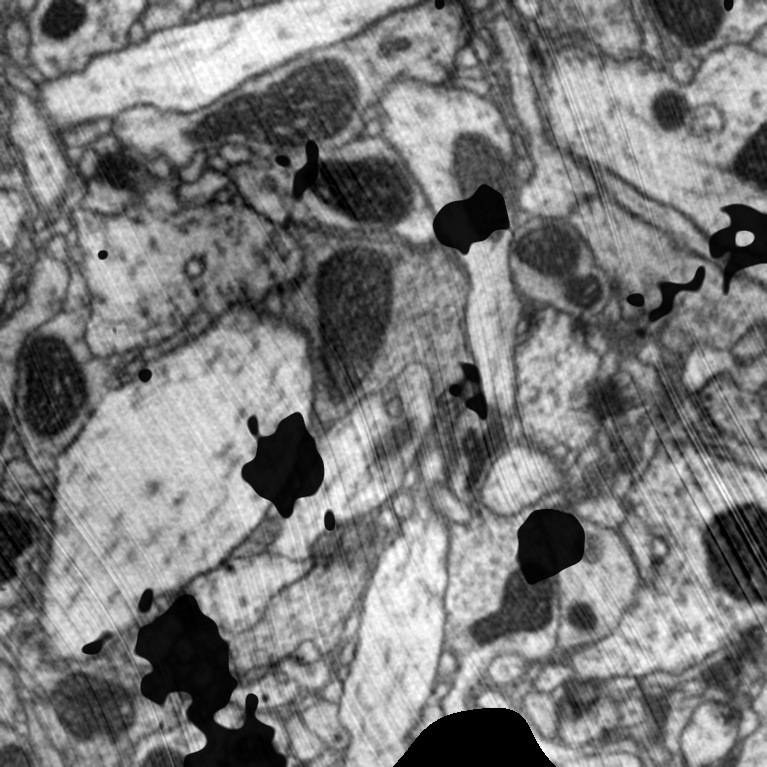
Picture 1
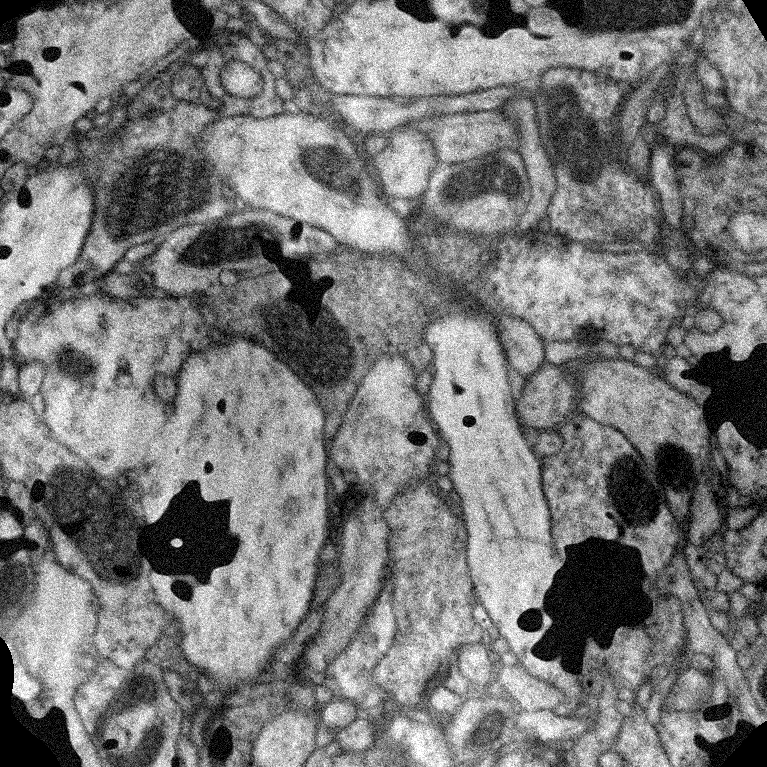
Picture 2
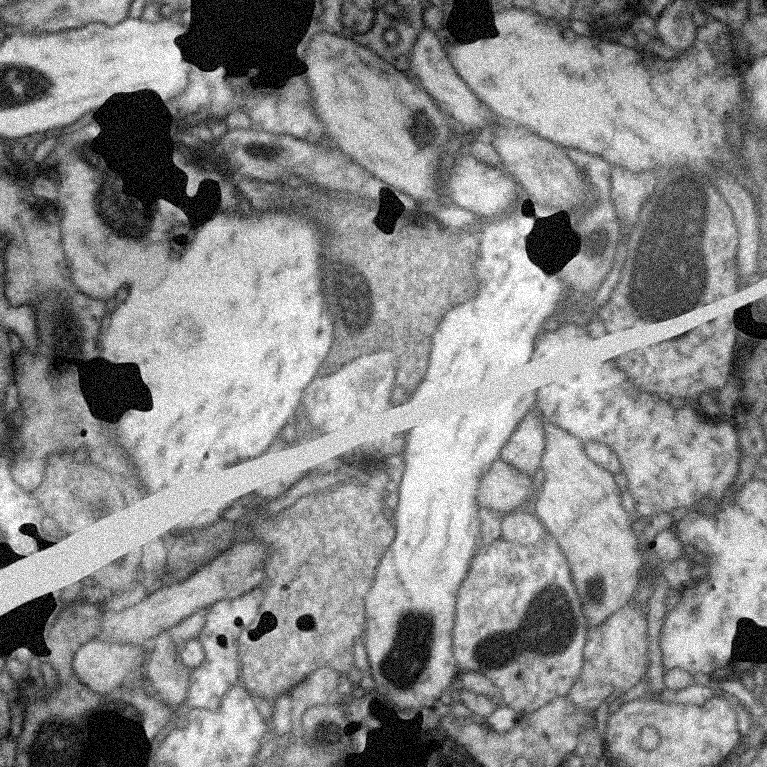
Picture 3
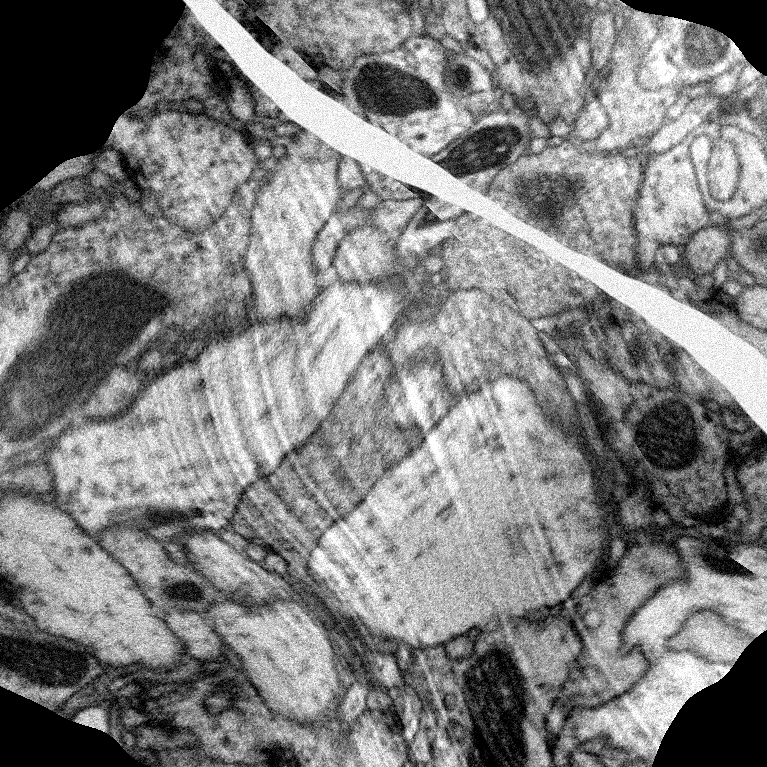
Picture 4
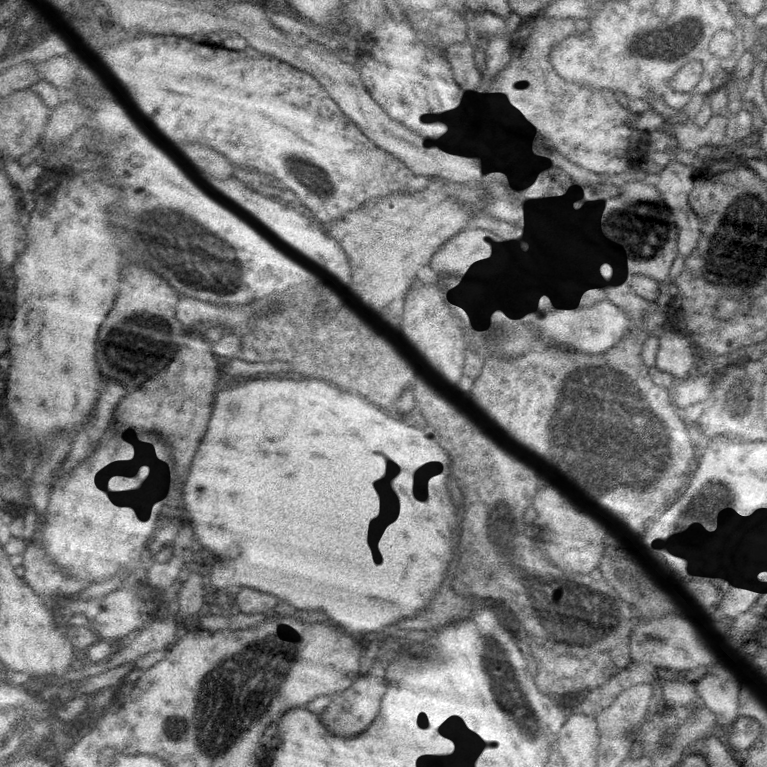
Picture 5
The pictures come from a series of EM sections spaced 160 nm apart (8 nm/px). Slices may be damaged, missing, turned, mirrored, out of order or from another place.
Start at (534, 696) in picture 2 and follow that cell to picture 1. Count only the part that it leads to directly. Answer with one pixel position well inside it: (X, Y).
(322, 718)

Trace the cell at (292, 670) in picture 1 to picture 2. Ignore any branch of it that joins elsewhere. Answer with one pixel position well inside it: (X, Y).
(475, 666)

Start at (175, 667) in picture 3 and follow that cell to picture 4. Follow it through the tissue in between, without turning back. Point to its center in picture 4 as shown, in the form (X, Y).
(703, 249)

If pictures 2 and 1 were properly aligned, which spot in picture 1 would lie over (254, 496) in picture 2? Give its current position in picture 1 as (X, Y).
(234, 426)

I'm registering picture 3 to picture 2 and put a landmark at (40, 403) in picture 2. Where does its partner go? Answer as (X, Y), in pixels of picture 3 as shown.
(69, 206)

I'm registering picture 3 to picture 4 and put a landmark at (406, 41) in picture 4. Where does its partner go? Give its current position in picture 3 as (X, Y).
(566, 681)

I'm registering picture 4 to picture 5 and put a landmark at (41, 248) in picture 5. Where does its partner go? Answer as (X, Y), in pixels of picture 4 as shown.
(43, 604)

